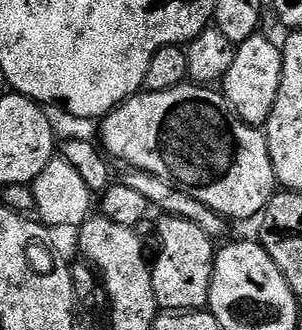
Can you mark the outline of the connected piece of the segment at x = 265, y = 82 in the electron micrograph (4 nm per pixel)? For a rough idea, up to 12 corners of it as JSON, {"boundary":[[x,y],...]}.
{"boundary":[[280,46],[236,48],[221,92],[245,124],[266,126],[283,70]]}

